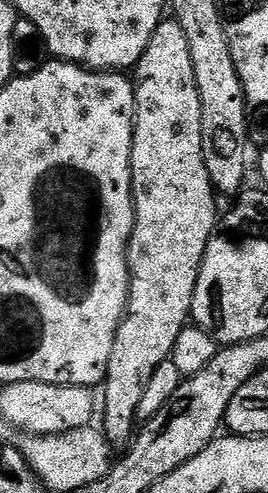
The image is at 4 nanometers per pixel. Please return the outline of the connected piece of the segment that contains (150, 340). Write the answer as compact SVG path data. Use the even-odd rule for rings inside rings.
M162 19L155 33L151 33L151 41L147 41L147 49L135 68L133 92L133 232L129 238L129 300L125 306L125 316L121 318L115 333L115 345L111 345L111 357L107 361L103 384L105 399L103 395L101 423L99 419L100 430L113 445L128 444L134 438L133 423L138 422L139 401L143 401L143 393L147 393L147 385L151 385L155 369L159 369L159 365L172 356L179 333L190 326L199 269L209 238L219 223L218 196L203 161L201 106L199 89L195 85L195 69L191 69L191 52L183 25L179 25L176 19Z

